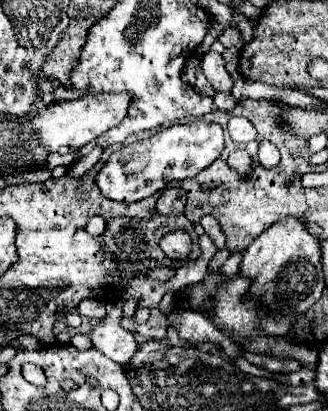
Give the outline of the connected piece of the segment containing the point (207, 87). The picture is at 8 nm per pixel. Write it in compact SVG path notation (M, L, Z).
M201 67L197 68L197 78L194 87L199 93L205 96L214 97L216 93L203 74Z

